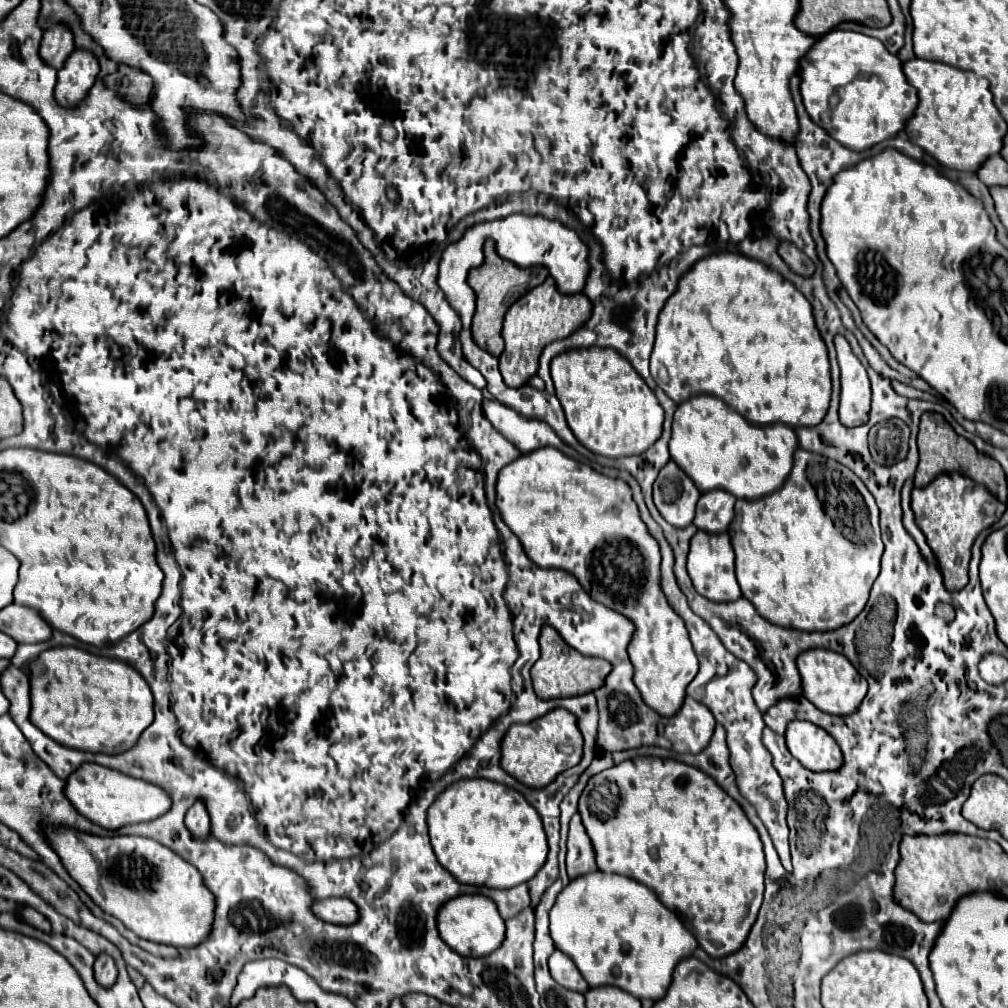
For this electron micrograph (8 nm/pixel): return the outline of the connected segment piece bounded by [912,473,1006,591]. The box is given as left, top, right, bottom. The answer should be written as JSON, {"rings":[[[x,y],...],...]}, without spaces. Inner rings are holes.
{"rings":[[[940,473],[932,483],[922,489],[912,489],[912,511],[918,527],[926,535],[930,549],[936,555],[944,585],[948,591],[960,591],[968,583],[970,547],[978,533],[994,525],[1004,513],[1006,505],[1000,503],[990,491],[962,473]],[[992,503],[996,509],[992,515],[984,511],[984,505]]]}

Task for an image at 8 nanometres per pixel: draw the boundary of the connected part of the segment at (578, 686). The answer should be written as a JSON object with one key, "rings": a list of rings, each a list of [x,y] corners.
{"rings":[[[550,625],[542,627],[540,647],[542,647],[542,655],[532,667],[534,691],[540,699],[554,699],[554,697],[570,697],[570,695],[590,693],[590,691],[602,687],[604,679],[612,671],[612,665],[608,661],[580,655],[576,649],[572,649],[568,643],[564,643],[560,633]]]}

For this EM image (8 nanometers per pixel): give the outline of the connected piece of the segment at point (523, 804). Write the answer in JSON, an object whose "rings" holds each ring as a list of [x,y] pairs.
{"rings":[[[460,779],[446,787],[428,809],[428,831],[440,865],[468,885],[516,887],[532,879],[548,855],[538,811],[522,793],[488,779]]]}

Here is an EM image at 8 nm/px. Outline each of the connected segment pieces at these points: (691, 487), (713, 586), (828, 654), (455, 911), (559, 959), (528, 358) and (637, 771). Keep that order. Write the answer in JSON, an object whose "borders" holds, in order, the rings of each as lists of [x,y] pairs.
{"borders":[[[[668,461],[654,483],[654,503],[662,517],[674,527],[690,525],[698,497],[694,481],[674,461]]],[[[696,531],[690,539],[690,555],[688,555],[688,575],[694,583],[694,589],[708,597],[710,601],[734,601],[738,599],[740,585],[734,575],[734,549],[730,545],[728,533],[706,533]]],[[[822,647],[802,651],[796,659],[796,667],[802,677],[804,697],[810,699],[810,703],[814,703],[824,713],[830,713],[830,715],[854,713],[854,709],[858,709],[860,701],[864,699],[864,695],[868,691],[866,679],[854,669],[854,665],[844,655],[840,655],[836,651],[822,649]]],[[[458,895],[446,901],[436,917],[440,937],[448,943],[450,949],[464,957],[486,957],[496,951],[504,939],[504,921],[498,917],[494,901],[484,895]]],[[[556,949],[548,963],[550,963],[550,973],[552,973],[556,983],[560,983],[566,989],[578,991],[578,993],[586,993],[588,991],[588,983],[584,981],[584,977],[576,969],[574,961],[566,953]]],[[[548,277],[542,285],[534,287],[526,295],[522,295],[508,311],[504,317],[504,327],[502,327],[502,337],[504,337],[504,351],[500,355],[500,373],[506,381],[508,387],[522,387],[526,381],[536,375],[538,371],[538,357],[542,349],[558,341],[562,337],[568,337],[574,333],[574,329],[582,327],[592,313],[592,301],[584,293],[574,293],[574,295],[562,295],[556,289],[556,283],[552,277]]],[[[626,759],[588,781],[578,811],[594,841],[600,871],[620,873],[650,887],[696,935],[708,955],[726,957],[742,947],[762,905],[766,861],[760,835],[744,809],[712,777],[676,759]]]]}

